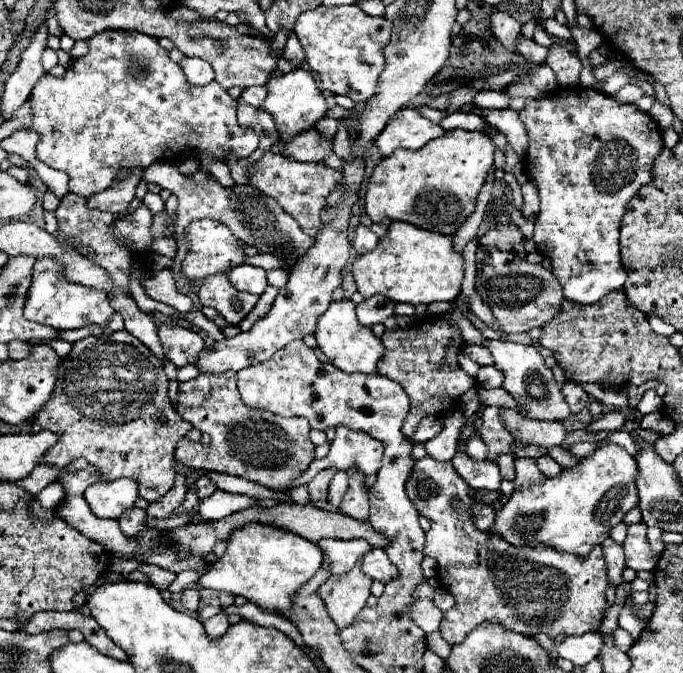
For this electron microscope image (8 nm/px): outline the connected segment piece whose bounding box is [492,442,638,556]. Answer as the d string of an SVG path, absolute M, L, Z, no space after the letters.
M600 442L598 448L590 456L580 458L576 466L564 468L558 476L546 478L542 484L524 484L516 490L498 512L492 532L510 544L534 546L542 542L562 552L586 556L608 538L610 530L620 524L624 514L636 504L636 460L622 446Z

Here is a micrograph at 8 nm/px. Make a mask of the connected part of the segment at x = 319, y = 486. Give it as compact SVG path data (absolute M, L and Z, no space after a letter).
M326 468L326 470L322 470L320 474L314 476L314 480L308 484L312 502L318 502L318 504L328 502L328 498L326 498L328 496L328 484L334 478L334 474L336 474L336 468Z

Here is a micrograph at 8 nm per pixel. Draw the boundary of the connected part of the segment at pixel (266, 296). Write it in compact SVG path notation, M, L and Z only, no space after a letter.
M268 286L266 288L266 292L264 294L260 294L260 300L256 302L256 306L252 308L252 312L238 324L240 326L240 330L250 330L252 328L252 324L256 322L256 320L260 320L260 318L264 318L266 314L268 314L268 310L272 308L272 304L274 304L274 298L276 298L276 294L278 294L278 290L276 288L272 288L272 286Z

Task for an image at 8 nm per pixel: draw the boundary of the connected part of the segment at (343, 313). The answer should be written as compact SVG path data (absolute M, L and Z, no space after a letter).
M338 300L338 302L332 302L330 308L320 316L318 320L318 328L314 332L316 340L318 340L318 346L322 348L322 352L326 354L326 358L336 366L340 368L342 372L362 372L362 374L376 374L376 368L378 368L378 362L380 358L384 356L384 344L382 340L366 326L362 326L356 318L356 312L354 312L354 302L352 300Z

